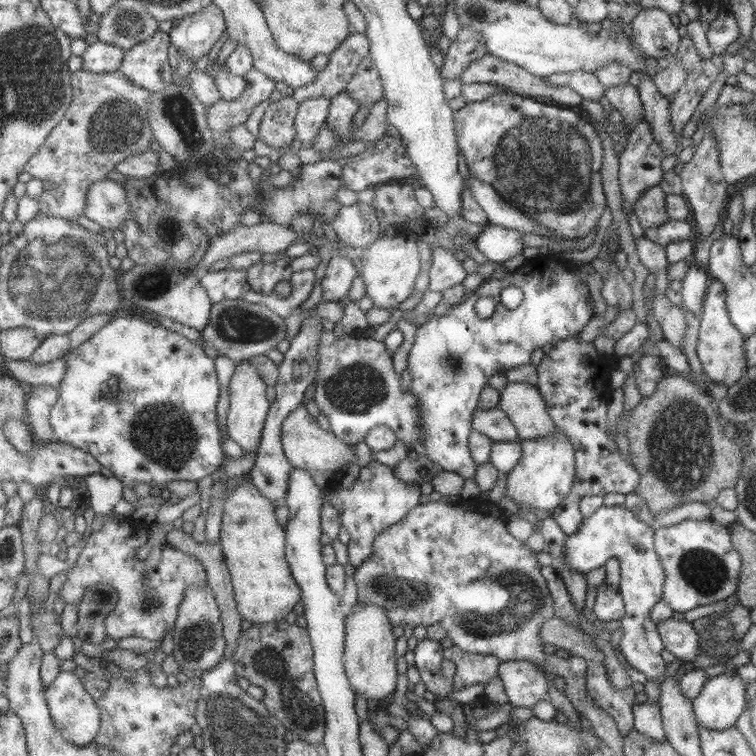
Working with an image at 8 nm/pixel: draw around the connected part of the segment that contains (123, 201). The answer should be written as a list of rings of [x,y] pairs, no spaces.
[[[100,180],[89,189],[86,216],[107,233],[121,230],[125,226],[125,218],[129,217],[127,212],[130,209],[128,190],[115,180]]]

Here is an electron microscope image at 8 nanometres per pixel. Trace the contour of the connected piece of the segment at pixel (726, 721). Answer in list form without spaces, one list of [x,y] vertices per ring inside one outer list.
[[[720,673],[708,677],[692,700],[692,709],[699,727],[725,730],[735,724],[747,706],[743,681],[738,674],[732,677]]]

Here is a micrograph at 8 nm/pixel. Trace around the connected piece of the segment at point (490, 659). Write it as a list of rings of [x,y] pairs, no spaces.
[[[455,645],[443,649],[443,658],[455,665],[452,676],[454,691],[472,684],[485,684],[498,677],[497,667],[500,660],[492,654],[475,654],[459,650]]]

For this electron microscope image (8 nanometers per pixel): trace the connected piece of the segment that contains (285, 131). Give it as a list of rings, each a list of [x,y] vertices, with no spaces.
[[[292,91],[271,104],[262,117],[258,138],[273,148],[287,146],[298,138],[295,126],[300,104],[293,98]]]

